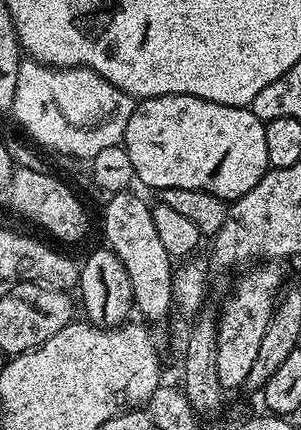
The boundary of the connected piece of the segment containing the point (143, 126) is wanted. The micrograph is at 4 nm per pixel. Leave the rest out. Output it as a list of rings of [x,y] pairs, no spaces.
[[[179,93],[139,100],[135,104],[132,119],[128,119],[128,127],[126,128],[126,136],[124,138],[124,144],[128,151],[128,159],[132,159],[135,178],[139,182],[143,181],[148,188],[155,189],[155,191],[171,189],[172,187],[184,187],[185,189],[195,189],[196,191],[211,193],[227,203],[237,201],[238,198],[242,197],[248,191],[252,191],[252,187],[256,187],[256,183],[260,183],[260,179],[268,172],[268,146],[264,143],[264,131],[266,127],[263,118],[258,118],[253,113],[254,111],[250,107],[221,105],[220,103],[212,103],[208,99],[200,99],[192,95],[180,95]]]

